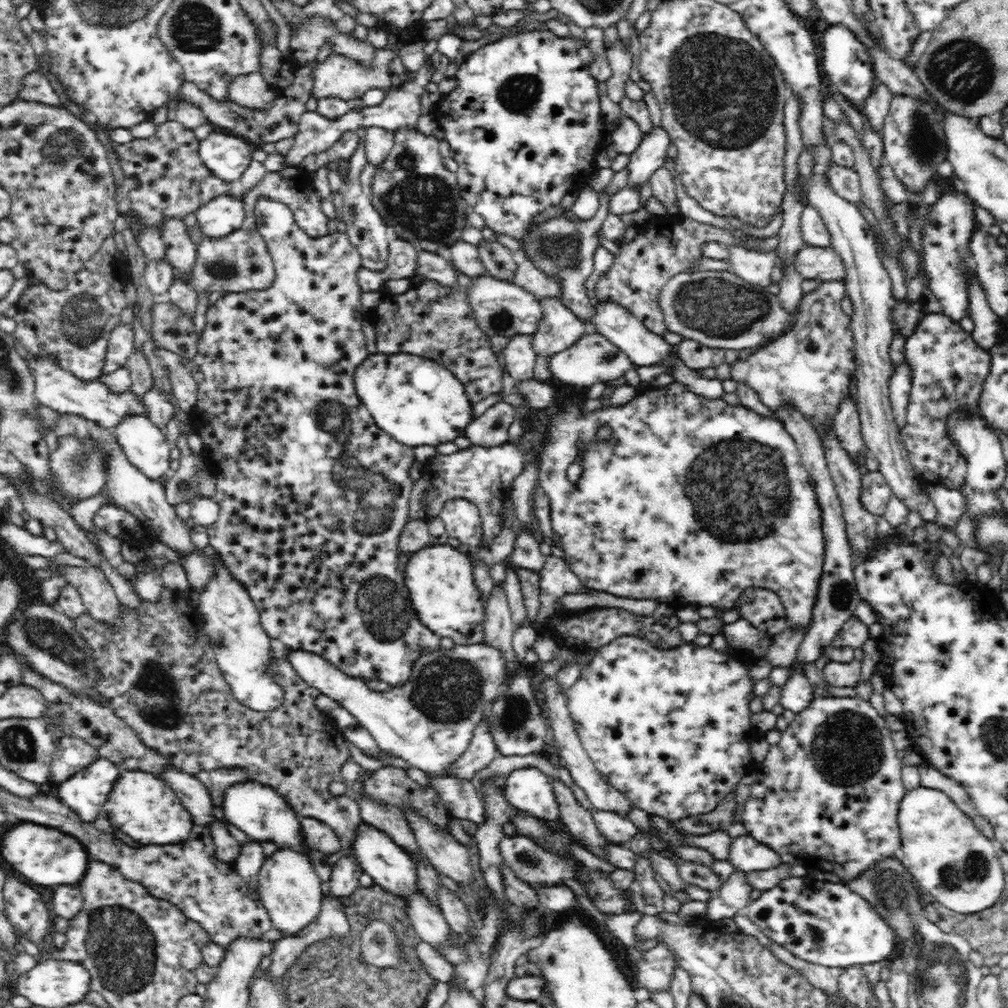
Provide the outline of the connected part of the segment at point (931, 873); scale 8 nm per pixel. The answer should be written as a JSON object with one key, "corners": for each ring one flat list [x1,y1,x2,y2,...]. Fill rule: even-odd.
{"corners":[[922,785,907,790,897,819,901,832,898,859,907,869,913,883,950,911,968,914,989,908,996,902,1005,886,1005,873,997,853,999,845,986,836,966,814,962,814,958,805,944,791]]}

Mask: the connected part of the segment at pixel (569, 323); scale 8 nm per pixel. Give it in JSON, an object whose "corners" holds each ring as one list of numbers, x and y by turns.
{"corners":[[544,296,539,301,543,315,538,330,533,334,535,341,532,345,536,353,562,350,590,328,563,303,561,297]]}

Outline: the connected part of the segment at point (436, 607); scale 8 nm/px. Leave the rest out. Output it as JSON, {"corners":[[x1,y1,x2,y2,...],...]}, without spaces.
{"corners":[[455,542,427,545,413,553,406,565,406,586,420,620,440,637,452,638,456,644,476,644,485,640,486,601,483,592,477,587,468,553,460,552]]}

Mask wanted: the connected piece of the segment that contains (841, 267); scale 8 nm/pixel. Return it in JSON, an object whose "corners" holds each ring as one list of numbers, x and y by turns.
{"corners":[[831,246,828,248,806,247,799,252,798,270,802,276,819,278,821,282,845,282,847,268,840,253]]}

